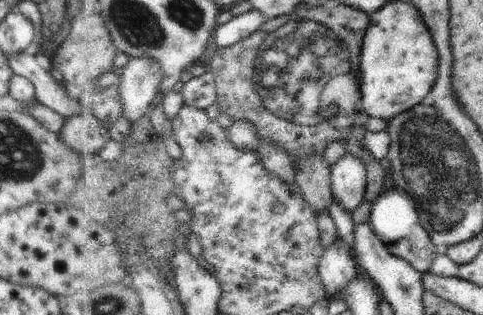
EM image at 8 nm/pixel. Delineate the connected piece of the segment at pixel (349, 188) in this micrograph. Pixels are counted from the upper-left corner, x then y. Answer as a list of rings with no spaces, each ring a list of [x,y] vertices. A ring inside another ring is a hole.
[[[348,151],[333,166],[332,181],[336,200],[349,212],[363,206],[368,191],[368,168],[357,155]]]

